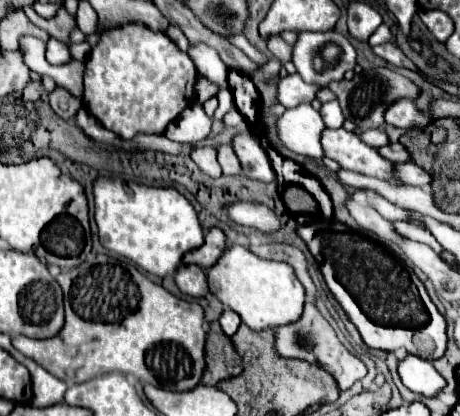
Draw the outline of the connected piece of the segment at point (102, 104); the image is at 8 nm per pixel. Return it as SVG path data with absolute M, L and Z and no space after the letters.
M126 23L124 27L108 29L100 35L98 45L86 57L84 69L84 105L86 109L112 133L130 141L138 133L164 133L168 123L194 101L196 67L188 53L182 53L162 31L152 31L140 23Z

